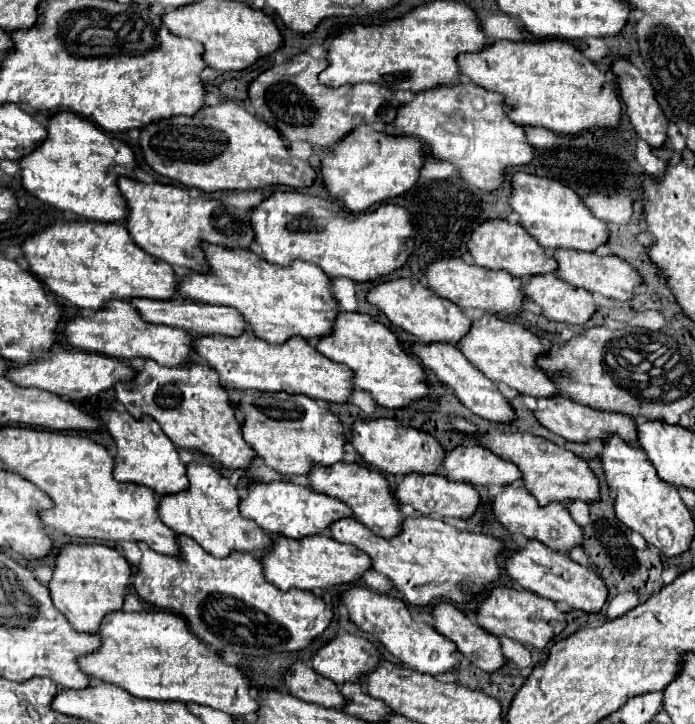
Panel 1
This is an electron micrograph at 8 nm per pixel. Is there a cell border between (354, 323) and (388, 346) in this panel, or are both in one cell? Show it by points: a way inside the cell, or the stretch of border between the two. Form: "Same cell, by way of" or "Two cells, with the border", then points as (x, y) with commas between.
Same cell, by way of (370, 333), (389, 342)

